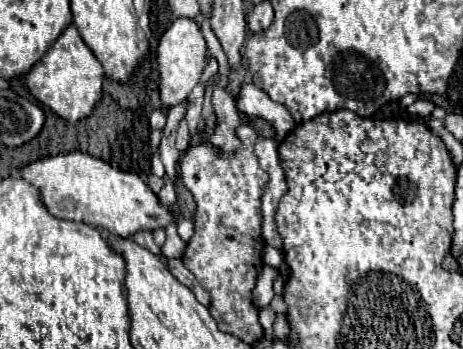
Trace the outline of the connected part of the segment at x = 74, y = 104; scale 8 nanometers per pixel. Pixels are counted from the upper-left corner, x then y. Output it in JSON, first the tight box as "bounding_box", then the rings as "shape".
{"bounding_box":[26,24,104,122],"shape":[[[70,24],[50,46],[50,50],[42,56],[42,60],[30,68],[30,72],[26,74],[26,86],[38,102],[48,106],[60,118],[68,122],[76,122],[80,118],[86,118],[96,106],[96,102],[100,100],[102,78],[104,78],[102,64],[96,60],[92,50],[84,44],[76,26]]]}

